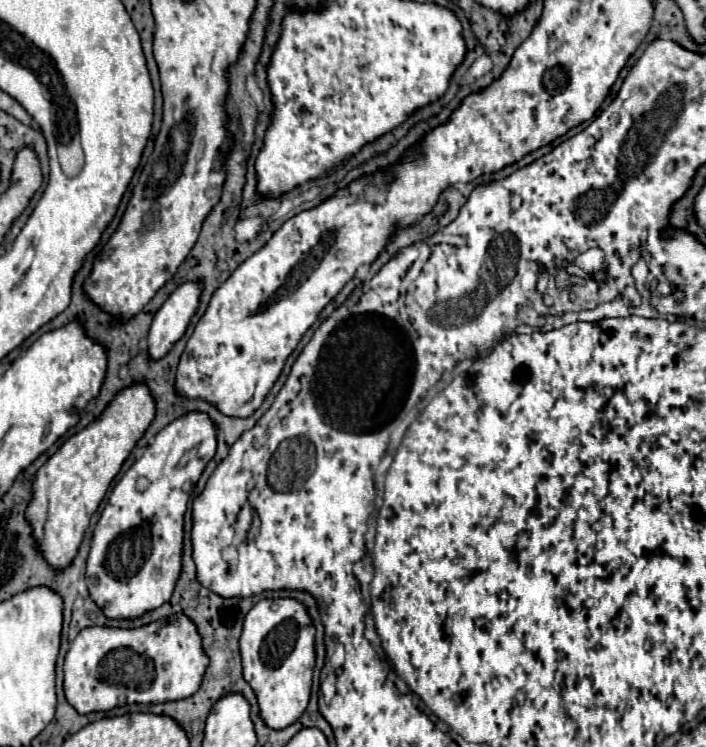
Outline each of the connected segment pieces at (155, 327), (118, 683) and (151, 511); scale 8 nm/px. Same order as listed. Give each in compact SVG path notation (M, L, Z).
M186 282L178 286L162 308L154 314L154 322L148 334L148 354L150 358L164 358L172 346L184 336L190 318L198 308L200 284Z
M174 614L170 620L142 628L84 628L64 660L64 694L78 714L106 712L124 704L164 704L190 698L202 682L208 658L192 620Z
M192 412L186 414L166 428L162 428L154 442L146 448L142 458L132 464L132 468L114 486L112 496L94 528L92 548L88 556L88 592L90 598L102 608L104 616L110 620L136 620L148 610L160 608L170 600L174 584L180 576L182 560L182 536L184 536L184 514L188 508L188 496L182 496L182 486L186 482L196 482L204 466L216 454L216 428L206 414Z

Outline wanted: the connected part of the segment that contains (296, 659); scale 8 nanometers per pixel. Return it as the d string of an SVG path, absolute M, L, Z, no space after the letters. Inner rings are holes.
M294 598L260 600L244 618L244 628L242 628L238 646L240 646L240 658L242 658L242 674L258 698L262 722L272 730L288 728L304 714L310 700L310 688L312 688L312 672L314 672L314 660L316 660L314 626L306 606Z

